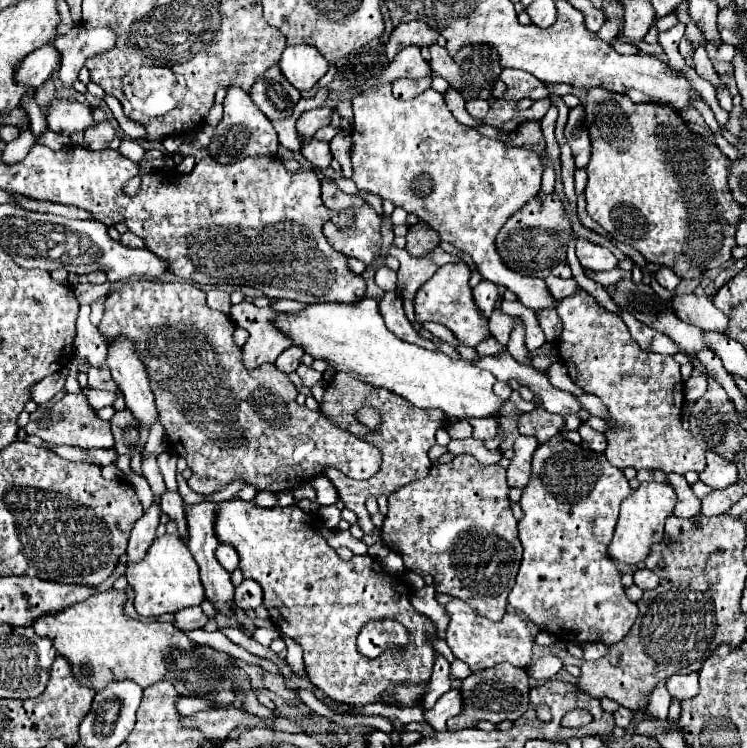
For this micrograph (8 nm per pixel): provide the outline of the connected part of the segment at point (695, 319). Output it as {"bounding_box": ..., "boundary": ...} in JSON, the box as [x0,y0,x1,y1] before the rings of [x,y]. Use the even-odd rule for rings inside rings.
{"bounding_box":[674,296,728,334],"boundary":[[[674,296],[674,310],[678,310],[678,318],[702,330],[712,330],[720,334],[726,332],[728,316],[718,310],[708,296]]]}

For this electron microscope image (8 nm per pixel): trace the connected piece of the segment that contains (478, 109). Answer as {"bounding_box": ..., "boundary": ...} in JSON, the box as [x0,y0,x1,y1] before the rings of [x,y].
{"bounding_box":[466,100,490,120],"boundary":[[[468,100],[466,102],[466,110],[468,110],[468,114],[472,118],[482,120],[482,118],[486,118],[486,114],[490,110],[490,104],[488,104],[488,100]]]}

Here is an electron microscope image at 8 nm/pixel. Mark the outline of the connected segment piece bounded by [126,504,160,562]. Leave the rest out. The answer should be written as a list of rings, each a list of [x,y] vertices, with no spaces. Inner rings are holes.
[[[152,504],[144,516],[136,522],[130,542],[128,542],[128,562],[138,562],[138,558],[144,558],[146,550],[150,548],[150,542],[156,538],[156,528],[160,524],[160,506]]]

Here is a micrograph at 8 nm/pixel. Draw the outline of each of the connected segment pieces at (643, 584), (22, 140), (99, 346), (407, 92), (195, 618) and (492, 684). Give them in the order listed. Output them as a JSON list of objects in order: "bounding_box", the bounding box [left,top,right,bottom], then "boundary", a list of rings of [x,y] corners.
[{"bounding_box":[634,568,660,590],"boundary":[[[642,568],[642,570],[634,572],[634,584],[642,590],[654,590],[660,584],[660,578],[652,570]]]},{"bounding_box":[2,128,36,164],"boundary":[[[30,128],[20,130],[20,136],[18,136],[16,140],[12,140],[12,142],[8,142],[6,148],[2,150],[2,160],[4,160],[4,164],[16,164],[16,162],[20,162],[20,160],[30,152],[32,142],[36,142],[36,140],[32,140]]]},{"bounding_box":[74,306,108,368],"boundary":[[[80,306],[76,332],[78,334],[76,334],[76,342],[74,342],[74,354],[84,356],[90,362],[90,366],[108,368],[108,364],[106,364],[108,346],[106,346],[104,338],[100,336],[98,328],[92,326],[92,322],[90,322],[90,306]]]},{"bounding_box":[392,76,432,100],"boundary":[[[424,76],[424,78],[416,78],[416,80],[398,80],[392,84],[392,94],[396,98],[408,100],[408,98],[414,98],[414,96],[422,94],[424,90],[428,90],[430,82],[432,82],[432,76]]]},{"bounding_box":[176,606,210,630],"boundary":[[[194,606],[194,608],[186,608],[186,610],[180,610],[176,616],[176,624],[178,630],[196,630],[196,628],[202,628],[210,618],[202,612],[200,606]]]},{"bounding_box":[448,664,528,730],"boundary":[[[498,664],[488,670],[472,672],[462,680],[462,712],[448,720],[448,730],[462,730],[468,726],[476,726],[482,720],[490,720],[494,724],[502,720],[516,720],[528,710],[528,676],[524,668],[516,668],[510,664]]]}]

